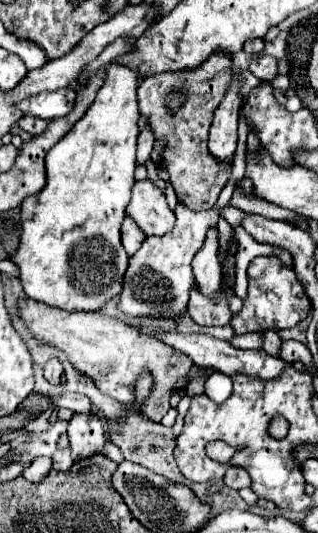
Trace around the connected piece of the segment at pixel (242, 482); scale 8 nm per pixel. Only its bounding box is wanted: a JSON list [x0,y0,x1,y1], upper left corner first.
[223,465,251,489]

